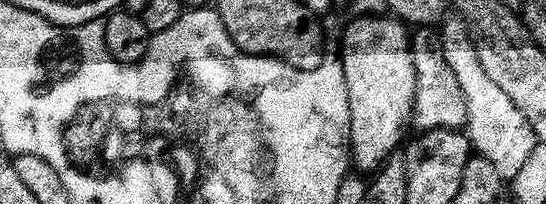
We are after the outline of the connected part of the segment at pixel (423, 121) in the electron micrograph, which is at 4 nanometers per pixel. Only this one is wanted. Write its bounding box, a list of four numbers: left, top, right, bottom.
[411,25,467,132]

